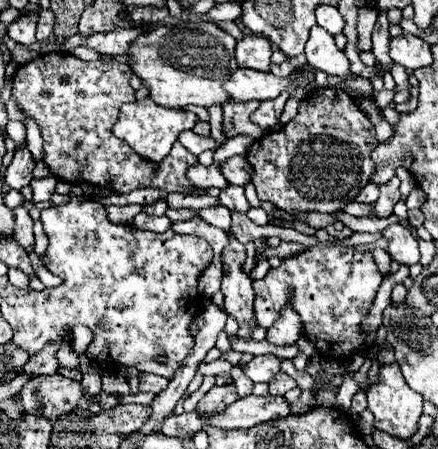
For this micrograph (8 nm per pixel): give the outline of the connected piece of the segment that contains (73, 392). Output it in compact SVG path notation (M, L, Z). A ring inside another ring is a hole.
M56 373L30 379L16 397L30 415L42 415L54 421L62 413L76 411L84 393L82 383Z

